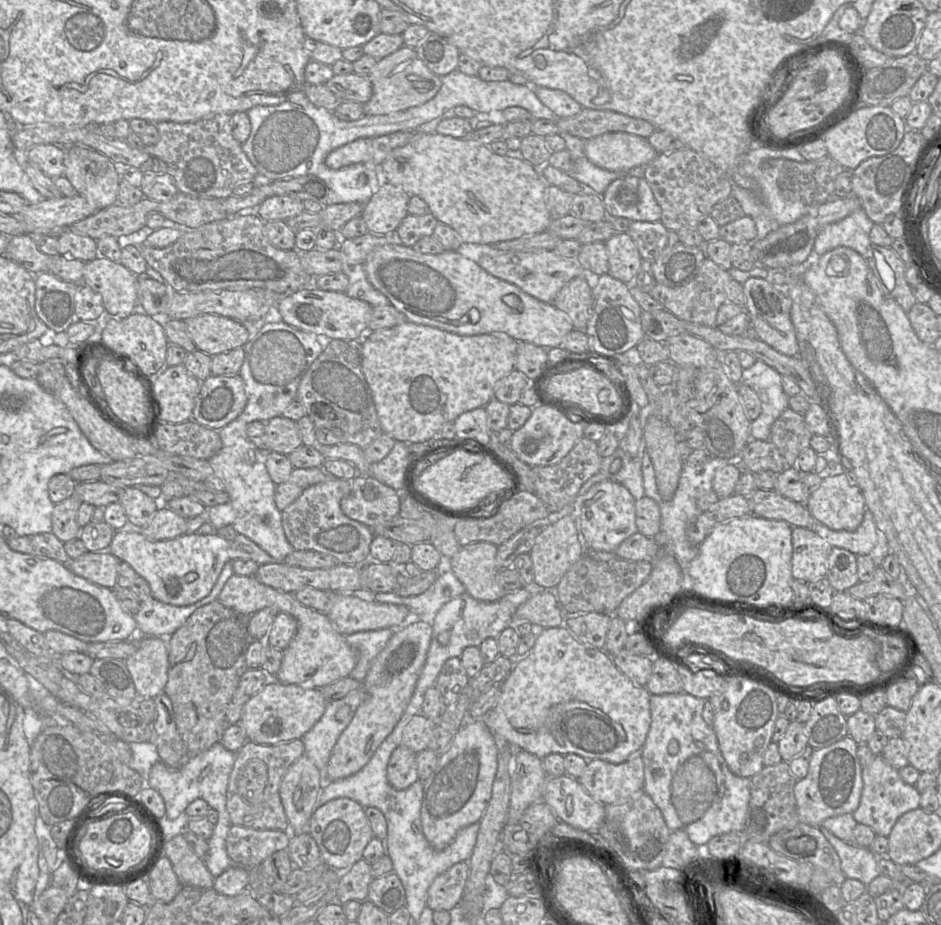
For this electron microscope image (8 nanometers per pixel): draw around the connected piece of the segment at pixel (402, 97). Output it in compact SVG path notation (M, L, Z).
M403 45L392 54L378 59L368 74L372 83L372 97L363 104L365 115L387 115L420 106L431 100L440 90L442 79L434 74L418 57L415 48Z

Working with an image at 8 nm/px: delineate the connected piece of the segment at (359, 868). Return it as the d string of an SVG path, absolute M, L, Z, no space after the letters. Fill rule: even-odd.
M364 859L359 860L340 874L335 886L336 901L344 905L351 900L367 900L373 879L371 864Z

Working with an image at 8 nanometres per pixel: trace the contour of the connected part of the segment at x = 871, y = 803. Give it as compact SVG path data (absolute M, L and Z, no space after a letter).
M876 755L873 761L862 769L863 789L858 808L852 813L858 824L869 826L876 835L888 837L896 821L905 813L920 808L921 793L914 785L905 783L899 770Z

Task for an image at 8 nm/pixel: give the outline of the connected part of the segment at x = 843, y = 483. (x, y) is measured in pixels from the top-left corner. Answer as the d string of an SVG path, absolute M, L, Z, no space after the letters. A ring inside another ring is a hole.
M841 474L823 478L810 494L807 508L814 519L832 530L854 531L863 520L866 503L856 483Z

